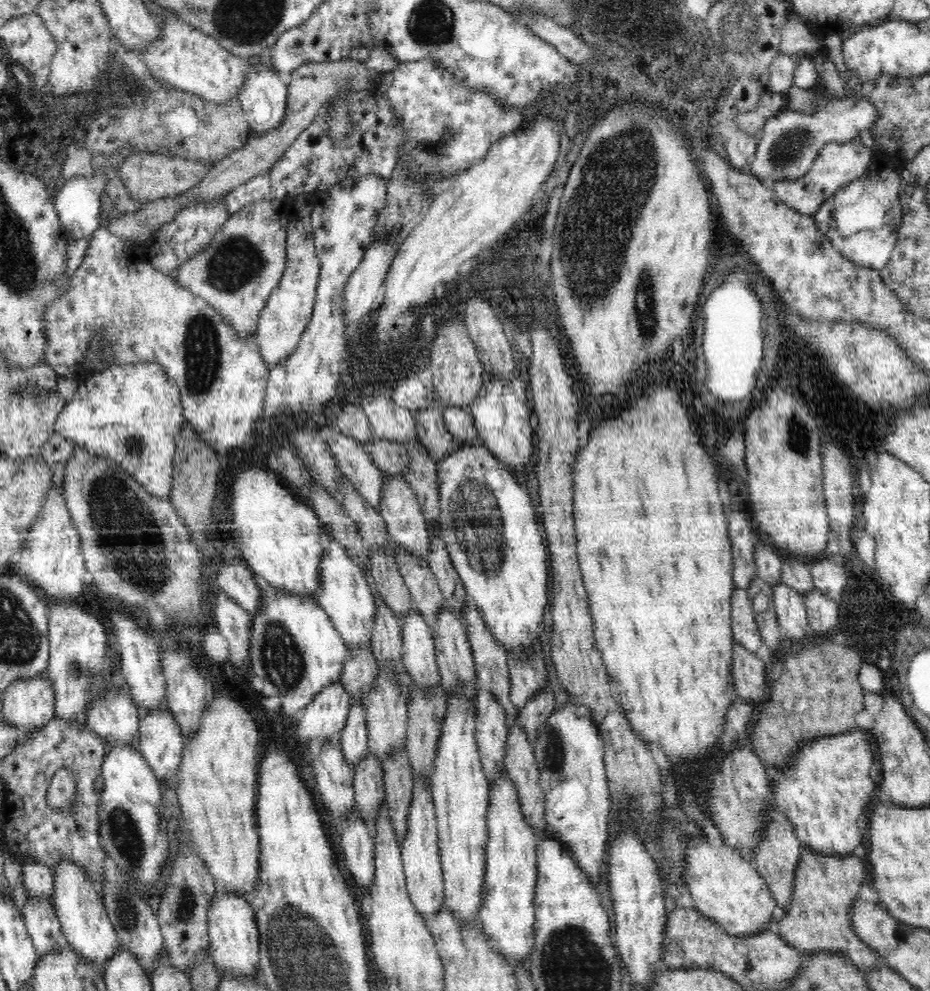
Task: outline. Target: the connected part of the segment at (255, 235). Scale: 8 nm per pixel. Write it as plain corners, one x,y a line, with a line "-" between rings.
262,199
233,212
201,251
175,270
175,280
214,307
234,331
245,337
257,331
259,316
286,268
288,203

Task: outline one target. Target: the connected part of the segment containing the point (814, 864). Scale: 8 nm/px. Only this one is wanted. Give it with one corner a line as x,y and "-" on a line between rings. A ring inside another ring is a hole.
801,846
801,848
800,861
796,866
796,877
791,894
792,902
785,911
779,909
776,917
779,935
792,948
800,950
804,955
816,951
829,951
850,959
852,964
863,973
875,970
875,967
882,965
885,961
876,951
858,938
851,923
852,917
850,917
852,904
858,899
860,885
869,884
870,872
867,859
862,853
849,856
827,856
817,854
806,846

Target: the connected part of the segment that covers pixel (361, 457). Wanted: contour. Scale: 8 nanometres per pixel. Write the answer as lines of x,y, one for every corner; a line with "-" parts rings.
321,427
319,436
330,446
330,452
342,474
366,502
380,512
383,472
374,464
365,445
339,430

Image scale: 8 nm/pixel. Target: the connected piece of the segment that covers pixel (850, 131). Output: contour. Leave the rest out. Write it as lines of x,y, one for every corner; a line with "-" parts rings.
857,94
847,98
837,98
826,102
818,112
804,114
786,109
770,117
763,126
762,138
758,142
754,157
750,161
752,172
763,183
771,187
778,179
796,181
804,176
817,158
817,152
827,142
850,142
859,140
861,130
868,130
878,118
876,107

